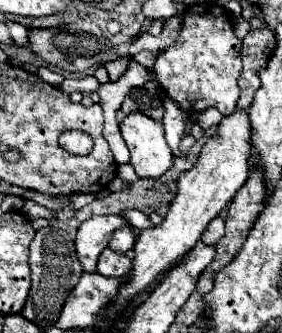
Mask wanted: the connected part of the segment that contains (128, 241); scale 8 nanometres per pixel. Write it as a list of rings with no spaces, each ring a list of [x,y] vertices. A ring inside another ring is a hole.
[[[116,229],[112,233],[112,241],[110,241],[110,249],[116,253],[126,253],[128,249],[132,249],[136,241],[136,231],[134,229]]]

